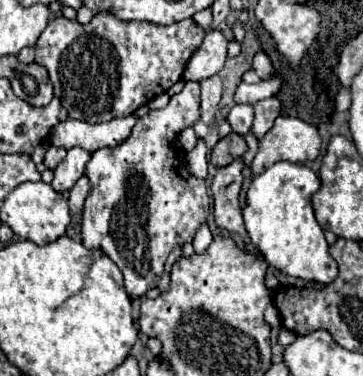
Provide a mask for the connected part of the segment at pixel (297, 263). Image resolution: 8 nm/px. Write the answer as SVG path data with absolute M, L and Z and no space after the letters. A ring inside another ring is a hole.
M276 163L252 179L248 189L248 205L242 211L246 231L264 259L282 275L300 277L318 283L332 283L338 275L338 265L328 253L324 231L318 225L310 197L320 189L318 175L306 165Z

